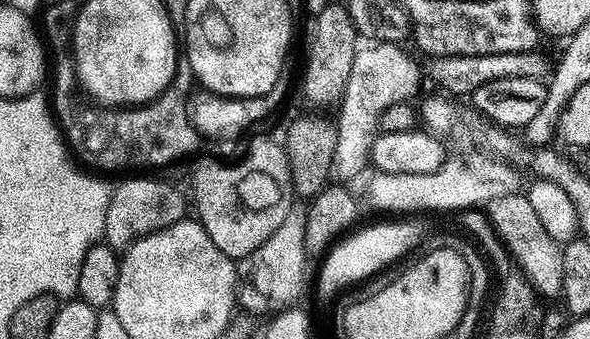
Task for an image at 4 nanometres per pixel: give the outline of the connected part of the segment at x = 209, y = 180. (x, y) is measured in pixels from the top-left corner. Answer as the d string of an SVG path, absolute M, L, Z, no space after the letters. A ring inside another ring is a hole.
M255 139L240 163L201 164L191 175L191 195L198 222L203 224L221 253L236 261L242 261L246 255L254 256L281 221L285 221L285 213L289 213L293 202L290 165L284 144L271 139Z

